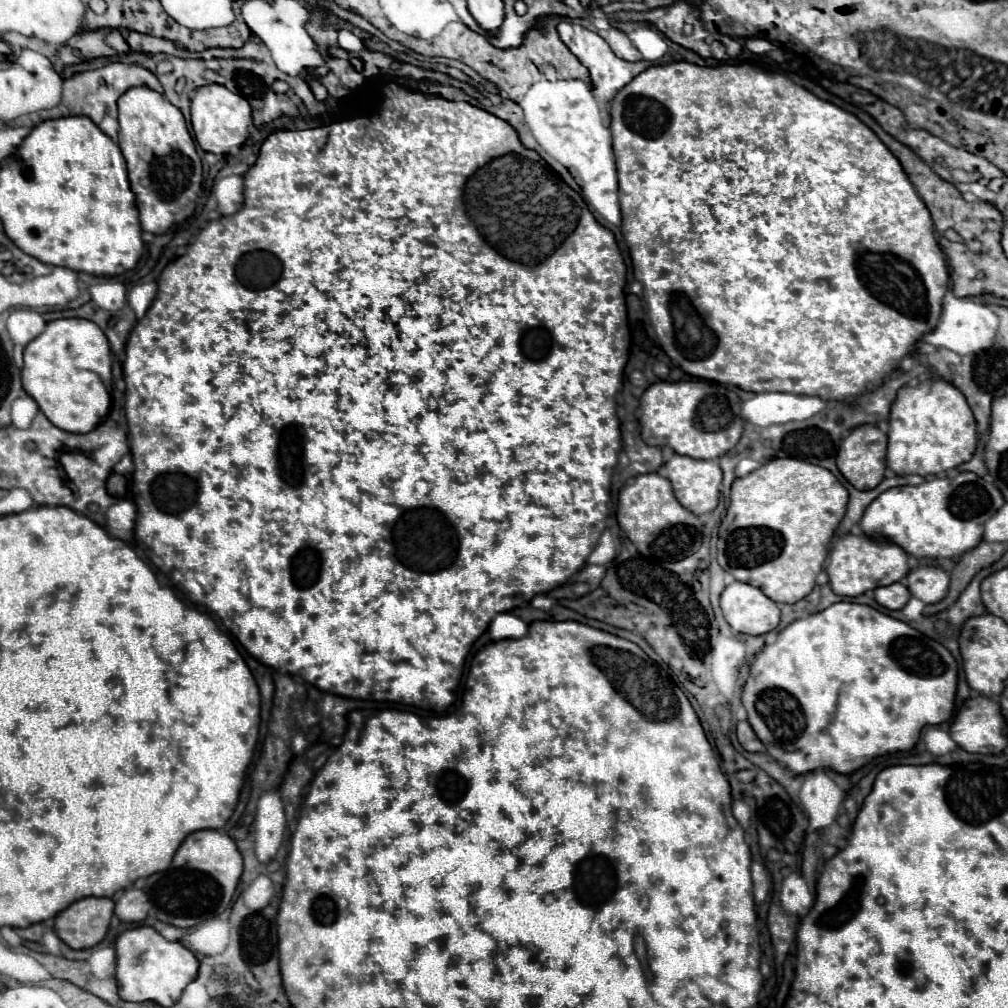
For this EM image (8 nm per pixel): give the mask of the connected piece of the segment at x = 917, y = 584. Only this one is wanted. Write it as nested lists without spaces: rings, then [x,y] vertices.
[[[919,563],[919,567],[911,569],[907,575],[907,587],[913,597],[923,603],[937,603],[947,595],[949,573],[935,563]]]

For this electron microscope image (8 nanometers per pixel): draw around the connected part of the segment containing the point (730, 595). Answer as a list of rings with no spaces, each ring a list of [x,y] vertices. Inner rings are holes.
[[[749,583],[727,585],[721,593],[721,609],[725,621],[739,633],[763,635],[779,625],[779,605]]]

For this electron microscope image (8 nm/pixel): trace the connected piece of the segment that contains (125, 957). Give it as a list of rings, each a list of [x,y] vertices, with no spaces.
[[[149,925],[133,927],[121,933],[115,941],[117,971],[115,979],[119,985],[119,997],[125,1001],[153,1001],[163,1007],[171,1007],[179,1001],[183,989],[197,977],[199,961],[179,941],[167,941]]]

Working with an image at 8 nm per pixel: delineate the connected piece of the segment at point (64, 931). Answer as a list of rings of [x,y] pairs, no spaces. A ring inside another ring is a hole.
[[[83,897],[55,917],[55,933],[73,949],[87,949],[103,941],[113,917],[115,901]]]

